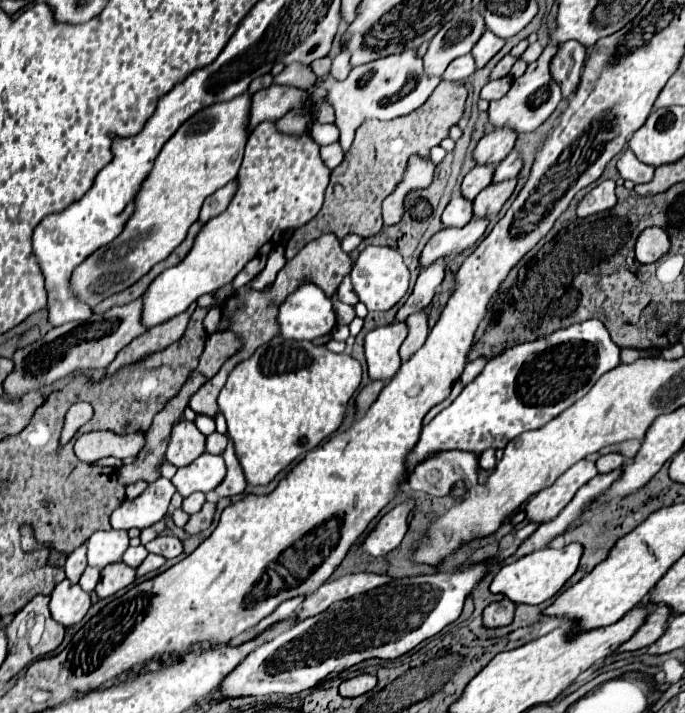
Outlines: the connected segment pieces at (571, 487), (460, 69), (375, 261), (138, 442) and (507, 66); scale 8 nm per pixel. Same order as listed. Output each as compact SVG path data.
M578 461L564 475L560 475L552 487L546 487L526 503L526 517L530 521L554 519L572 501L576 491L586 485L596 473L598 471L592 461Z
M464 55L464 57L454 59L454 61L448 65L448 69L444 71L442 79L448 79L448 81L460 81L460 79L468 79L474 71L476 71L474 57L472 57L472 55Z
M368 245L356 259L352 269L352 285L368 311L388 311L406 295L410 285L410 271L396 249Z
M106 431L98 433L86 433L76 439L76 455L86 461L94 463L102 457L136 457L138 451L144 447L144 435L134 433L134 435L114 435Z
M506 55L496 67L494 67L494 71L492 71L492 79L498 79L498 77L504 77L504 75L508 75L510 73L510 69L512 69L512 65L516 63L518 59L514 57L514 55Z

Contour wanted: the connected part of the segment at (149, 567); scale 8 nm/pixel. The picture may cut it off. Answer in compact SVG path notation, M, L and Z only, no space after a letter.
M148 555L148 557L144 559L144 563L136 569L136 575L138 575L138 577L148 575L148 573L152 573L152 571L160 569L164 563L166 563L166 559L164 559L164 557L160 557L160 555Z

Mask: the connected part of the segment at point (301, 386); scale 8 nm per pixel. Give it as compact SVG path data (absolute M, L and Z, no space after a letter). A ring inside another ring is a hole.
M274 339L274 341L270 341L270 343L262 345L262 347L258 347L256 353L254 353L250 359L242 361L242 363L230 373L230 377L228 377L226 385L224 385L224 389L220 391L218 405L220 405L220 411L224 413L224 417L226 417L226 421L228 421L228 437L234 439L234 449L236 449L238 461L240 461L240 465L242 465L242 469L244 469L244 475L246 475L248 483L250 483L250 485L268 485L268 483L270 483L280 471L284 471L296 457L300 457L302 453L312 451L314 447L320 445L322 439L326 439L328 435L332 435L332 433L342 425L342 421L344 421L344 417L346 417L348 401L352 399L354 391L358 389L360 379L362 379L362 367L360 367L360 363L358 363L354 357L350 357L350 355L346 355L346 353L332 353L332 351L328 351L326 345L320 345L320 347L318 347L318 345L310 343L310 341Z

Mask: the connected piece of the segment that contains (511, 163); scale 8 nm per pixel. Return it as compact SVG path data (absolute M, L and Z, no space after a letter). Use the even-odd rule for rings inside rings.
M512 151L512 153L510 153L510 155L496 167L494 181L500 183L500 181L504 181L504 179L512 179L512 177L516 177L516 175L520 173L522 165L524 165L524 161L522 161L520 153L518 153L518 151Z

